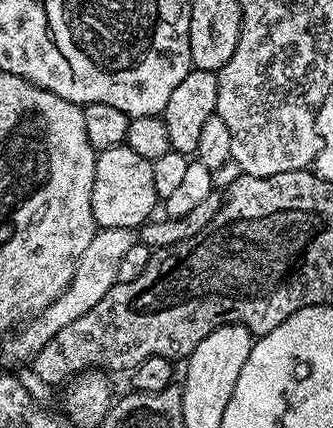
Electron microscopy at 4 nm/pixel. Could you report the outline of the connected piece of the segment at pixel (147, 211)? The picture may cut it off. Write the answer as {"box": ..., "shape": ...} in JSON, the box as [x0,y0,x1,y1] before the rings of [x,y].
{"box":[93,145,157,229],"shape":[[[126,145],[105,149],[96,154],[93,173],[93,217],[100,228],[138,229],[156,214],[155,206],[157,189],[153,189],[153,165],[150,159],[133,153],[133,149]]]}

